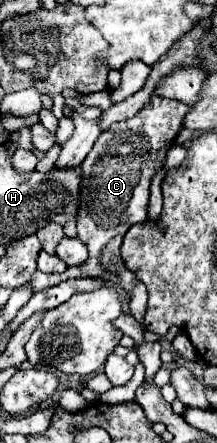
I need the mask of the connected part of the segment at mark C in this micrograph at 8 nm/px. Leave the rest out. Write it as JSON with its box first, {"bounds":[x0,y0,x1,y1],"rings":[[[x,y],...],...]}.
{"bounds":[27,96,191,322],"rings":[[[155,96],[143,112],[133,116],[131,120],[123,120],[117,124],[111,124],[109,130],[99,136],[93,150],[83,160],[83,184],[81,184],[81,204],[77,212],[77,238],[87,244],[89,258],[79,268],[69,268],[63,274],[45,274],[35,272],[27,284],[31,284],[33,292],[43,292],[51,286],[57,286],[59,282],[65,282],[69,278],[79,276],[103,276],[107,282],[113,282],[121,288],[125,288],[131,294],[131,314],[143,322],[143,314],[147,308],[147,288],[137,276],[127,270],[121,258],[121,242],[125,232],[133,224],[143,224],[147,220],[147,206],[149,206],[149,182],[155,176],[155,172],[163,166],[163,158],[167,154],[167,148],[173,146],[175,136],[179,134],[185,114],[191,110],[191,106]]]}

